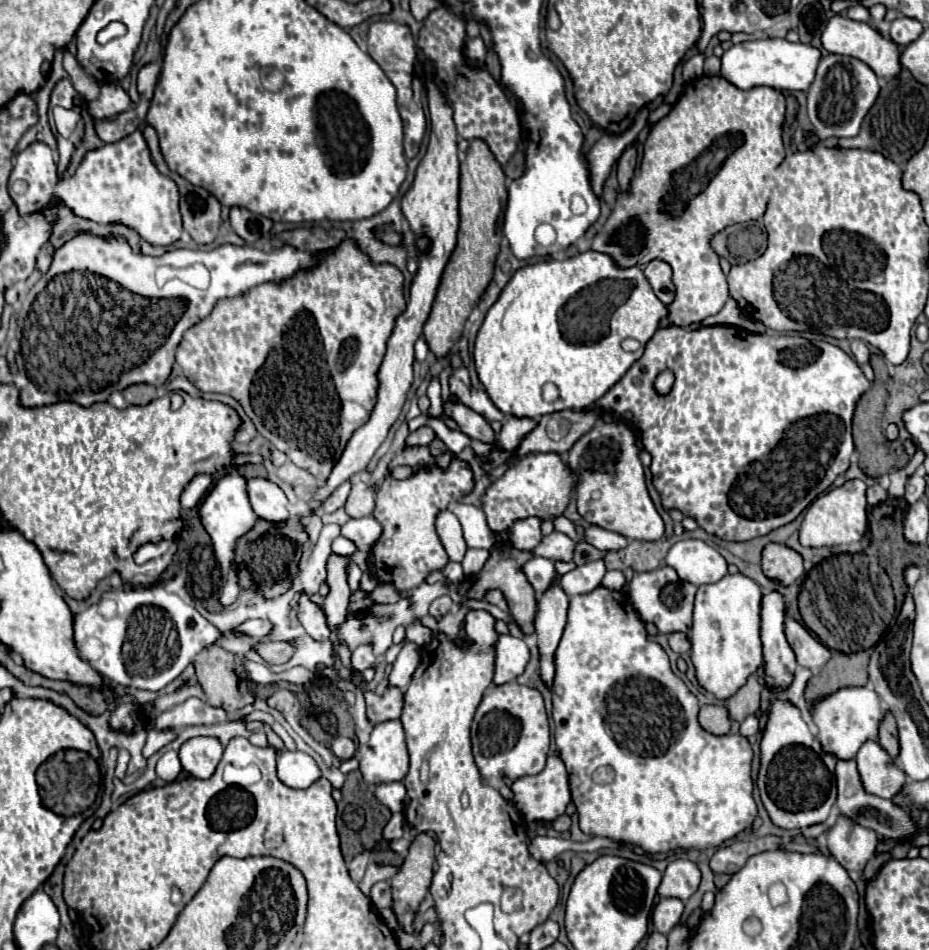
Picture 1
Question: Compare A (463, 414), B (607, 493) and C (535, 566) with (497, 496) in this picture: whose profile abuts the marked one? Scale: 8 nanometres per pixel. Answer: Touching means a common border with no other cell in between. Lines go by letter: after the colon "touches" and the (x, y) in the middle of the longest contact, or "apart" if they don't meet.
A: apart
B: touches (575, 472)
C: apart

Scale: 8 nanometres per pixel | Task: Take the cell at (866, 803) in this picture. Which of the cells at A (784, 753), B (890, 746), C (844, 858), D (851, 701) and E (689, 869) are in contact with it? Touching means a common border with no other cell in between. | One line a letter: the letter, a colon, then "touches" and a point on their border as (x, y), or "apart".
A: touches (835, 785)
B: apart
C: touches (859, 824)
D: touches (845, 760)
E: apart

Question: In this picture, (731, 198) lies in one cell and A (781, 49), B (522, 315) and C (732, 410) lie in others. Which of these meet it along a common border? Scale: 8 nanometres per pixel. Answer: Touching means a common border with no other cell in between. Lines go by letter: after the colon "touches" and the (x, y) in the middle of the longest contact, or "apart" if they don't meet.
A: touches (748, 89)
B: touches (612, 258)
C: touches (681, 326)

